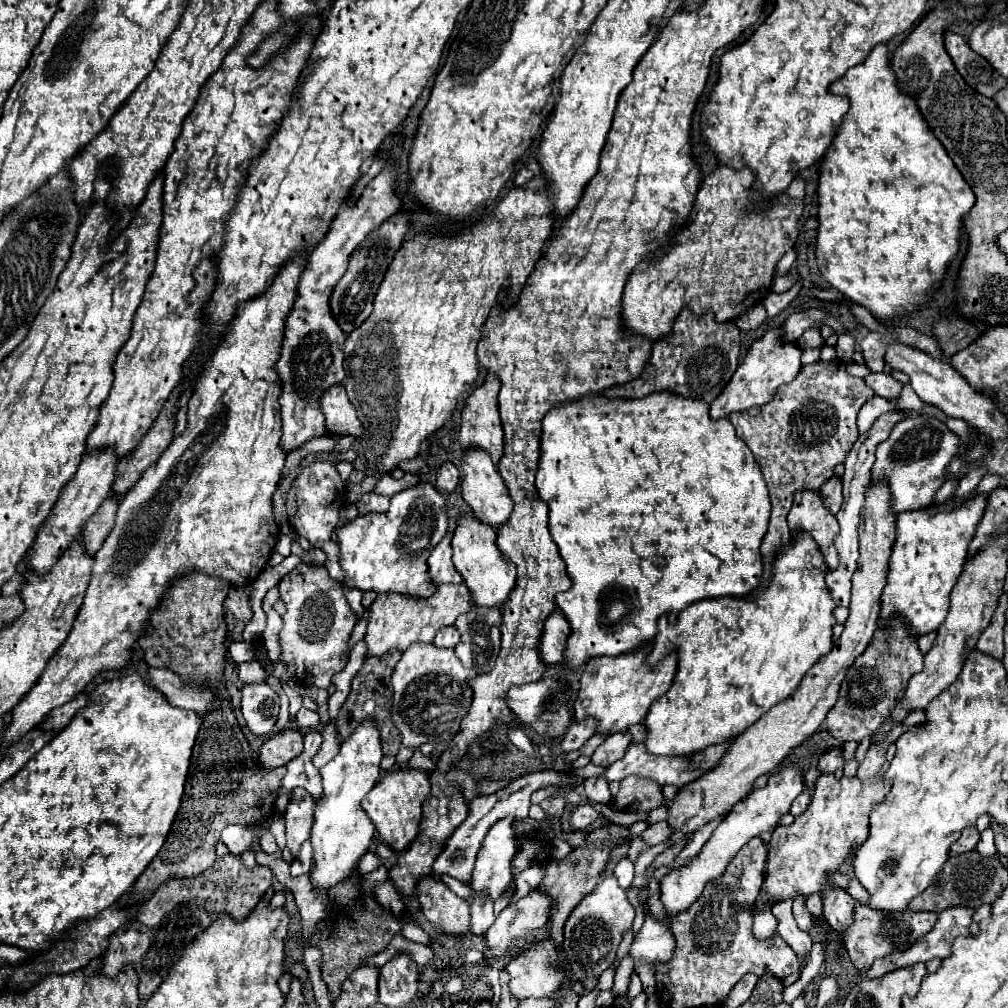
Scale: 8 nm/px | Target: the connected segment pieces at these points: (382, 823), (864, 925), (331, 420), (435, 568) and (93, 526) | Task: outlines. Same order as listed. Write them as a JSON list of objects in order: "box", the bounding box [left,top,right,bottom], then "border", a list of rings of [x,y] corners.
[{"box":[362,770,430,850],"border":[[[394,770],[386,774],[362,800],[362,808],[374,822],[378,836],[392,850],[404,850],[416,838],[422,820],[422,806],[430,800],[428,772],[422,770]]]},{"box":[844,904,938,972],"border":[[[858,904],[854,910],[854,924],[844,934],[844,946],[846,952],[858,972],[868,970],[876,958],[884,958],[892,952],[904,952],[908,950],[920,936],[932,930],[938,914],[934,912],[880,912],[874,908],[868,908],[864,904]]]},{"box":[320,386,362,436],"border":[[[344,386],[330,388],[320,400],[320,404],[326,416],[326,428],[332,436],[346,436],[346,434],[358,436],[362,432],[362,426],[356,418],[356,410],[348,400]]]},{"box":[428,532,462,586],"border":[[[448,532],[440,544],[432,550],[430,558],[428,558],[428,574],[434,582],[434,586],[440,584],[460,584],[462,576],[456,572],[454,564],[452,564],[452,546],[450,546],[450,538],[452,534]]]},{"box":[82,500,118,556],"border":[[[104,500],[102,506],[92,514],[92,518],[86,522],[82,536],[84,536],[84,548],[88,548],[88,552],[92,552],[92,556],[100,550],[104,538],[108,536],[110,528],[114,526],[114,516],[116,516],[116,508],[118,508],[118,500]]]}]

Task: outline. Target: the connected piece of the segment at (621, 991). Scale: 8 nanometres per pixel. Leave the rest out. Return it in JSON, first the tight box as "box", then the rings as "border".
{"box":[611,953,634,1007],"border":[[[628,953],[616,970],[614,983],[611,988],[615,1000],[613,1005],[615,1007],[619,1007],[616,1000],[626,995],[630,976],[633,973],[633,967],[634,963],[632,962],[632,959]]]}

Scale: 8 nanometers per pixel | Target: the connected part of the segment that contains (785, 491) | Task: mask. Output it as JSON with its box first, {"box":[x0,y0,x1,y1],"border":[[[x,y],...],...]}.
{"box":[728,362,874,590],"border":[[[816,362],[802,366],[798,376],[790,384],[780,386],[776,396],[768,404],[728,416],[728,420],[736,428],[736,434],[754,452],[772,500],[770,526],[760,548],[764,570],[768,572],[762,574],[762,584],[758,586],[758,590],[768,588],[774,558],[780,548],[790,544],[786,516],[792,508],[794,492],[820,488],[834,476],[834,466],[846,460],[852,444],[860,436],[856,426],[858,410],[872,396],[874,392],[862,378],[854,378],[846,372],[844,362]]]}

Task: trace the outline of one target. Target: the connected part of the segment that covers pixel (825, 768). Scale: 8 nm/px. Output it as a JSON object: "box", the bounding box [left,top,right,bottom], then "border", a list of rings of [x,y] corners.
{"box":[818,748,844,774],"border":[[[830,748],[820,756],[818,770],[820,774],[840,774],[844,766],[844,758],[840,754],[840,748]]]}

